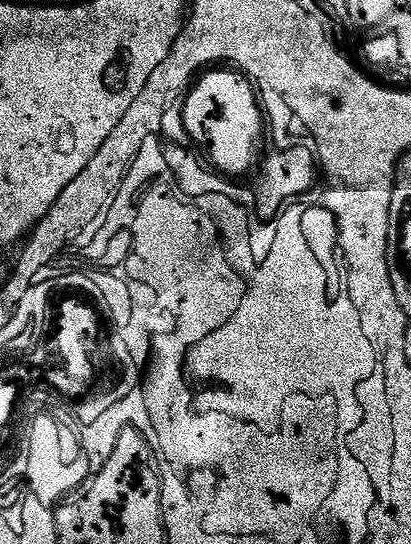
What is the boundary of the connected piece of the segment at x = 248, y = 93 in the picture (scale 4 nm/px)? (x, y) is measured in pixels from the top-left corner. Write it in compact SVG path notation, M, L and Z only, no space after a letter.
M211 72L196 74L195 94L189 106L185 106L181 112L181 128L197 130L195 136L205 142L209 150L209 158L215 158L225 170L241 172L243 168L249 166L253 136L257 136L257 128L259 128L259 118L255 110L255 89L246 81L227 82L223 74L207 73Z

